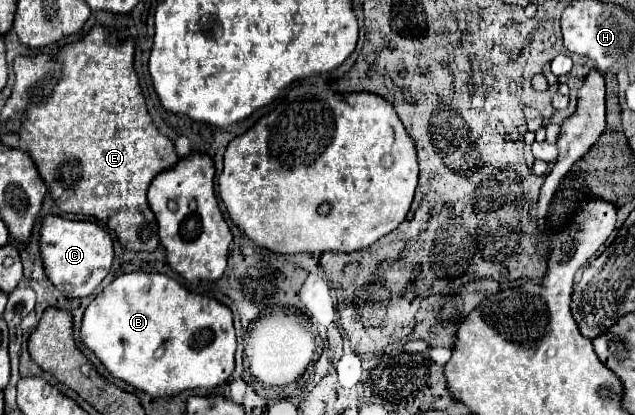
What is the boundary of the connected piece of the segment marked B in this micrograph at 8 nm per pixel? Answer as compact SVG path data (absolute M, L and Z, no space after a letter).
M158 272L114 278L84 310L80 340L114 378L152 398L170 398L186 390L210 394L234 372L236 336L230 308L196 296Z

